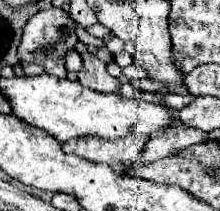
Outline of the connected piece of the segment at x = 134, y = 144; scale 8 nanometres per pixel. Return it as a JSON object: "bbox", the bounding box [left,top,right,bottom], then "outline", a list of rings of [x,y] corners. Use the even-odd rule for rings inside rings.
{"bbox":[63,130,149,172],"outline":[[[131,130],[127,136],[117,140],[103,140],[97,136],[81,136],[71,138],[71,142],[63,144],[63,150],[69,154],[77,154],[91,162],[105,162],[113,166],[117,172],[125,172],[125,166],[131,166],[139,160],[149,136]]]}

